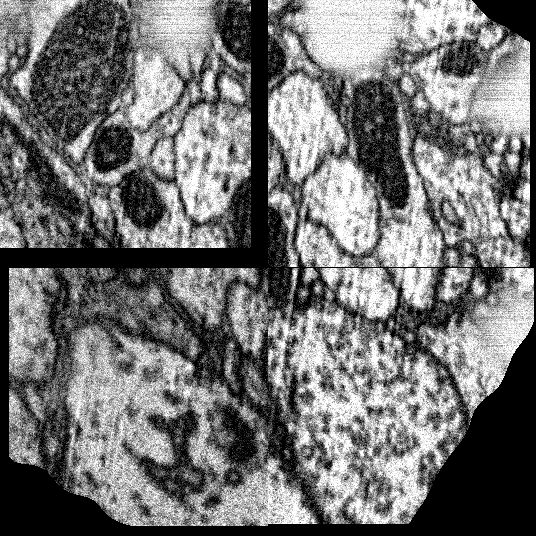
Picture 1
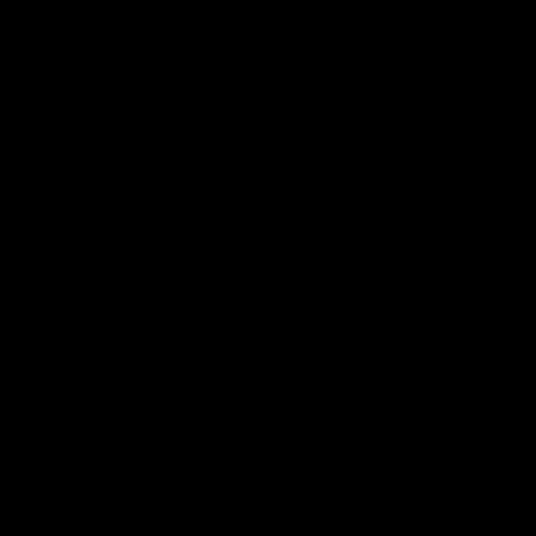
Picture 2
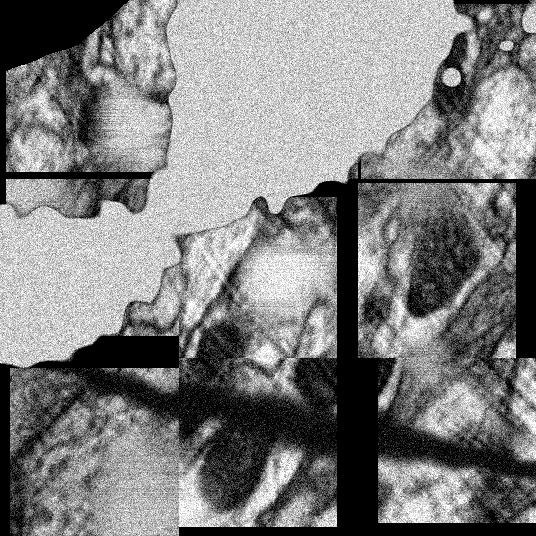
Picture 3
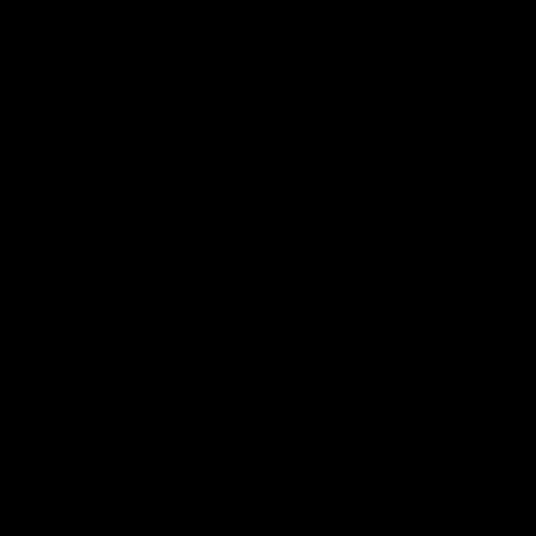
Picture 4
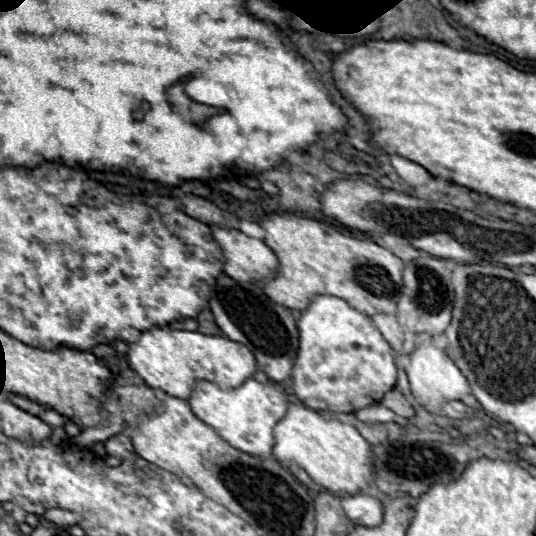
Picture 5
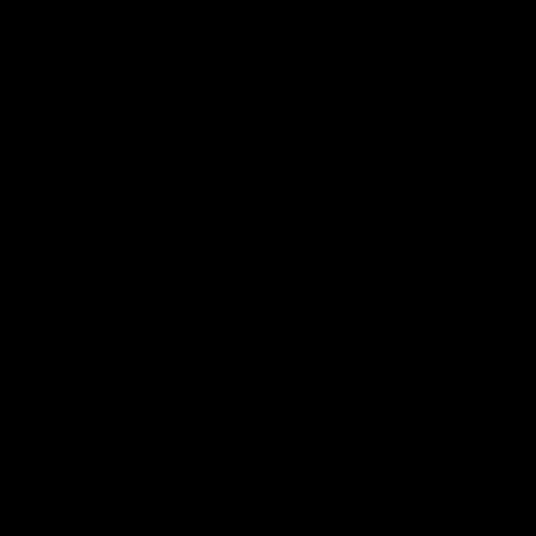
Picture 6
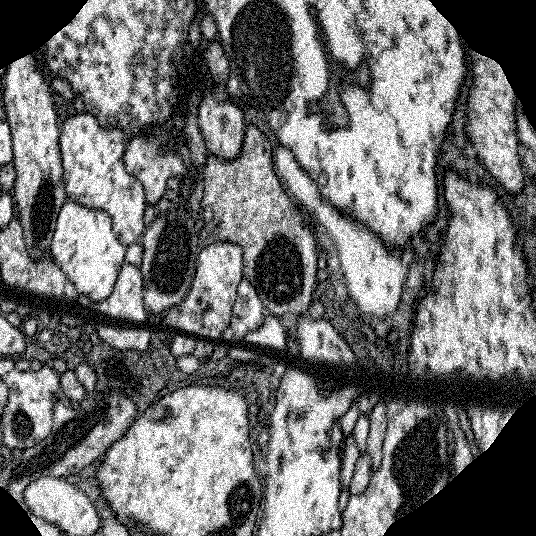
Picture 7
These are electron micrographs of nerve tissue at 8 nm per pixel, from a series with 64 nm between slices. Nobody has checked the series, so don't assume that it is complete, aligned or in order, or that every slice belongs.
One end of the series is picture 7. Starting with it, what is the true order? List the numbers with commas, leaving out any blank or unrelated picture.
7, 3, 1, 5

